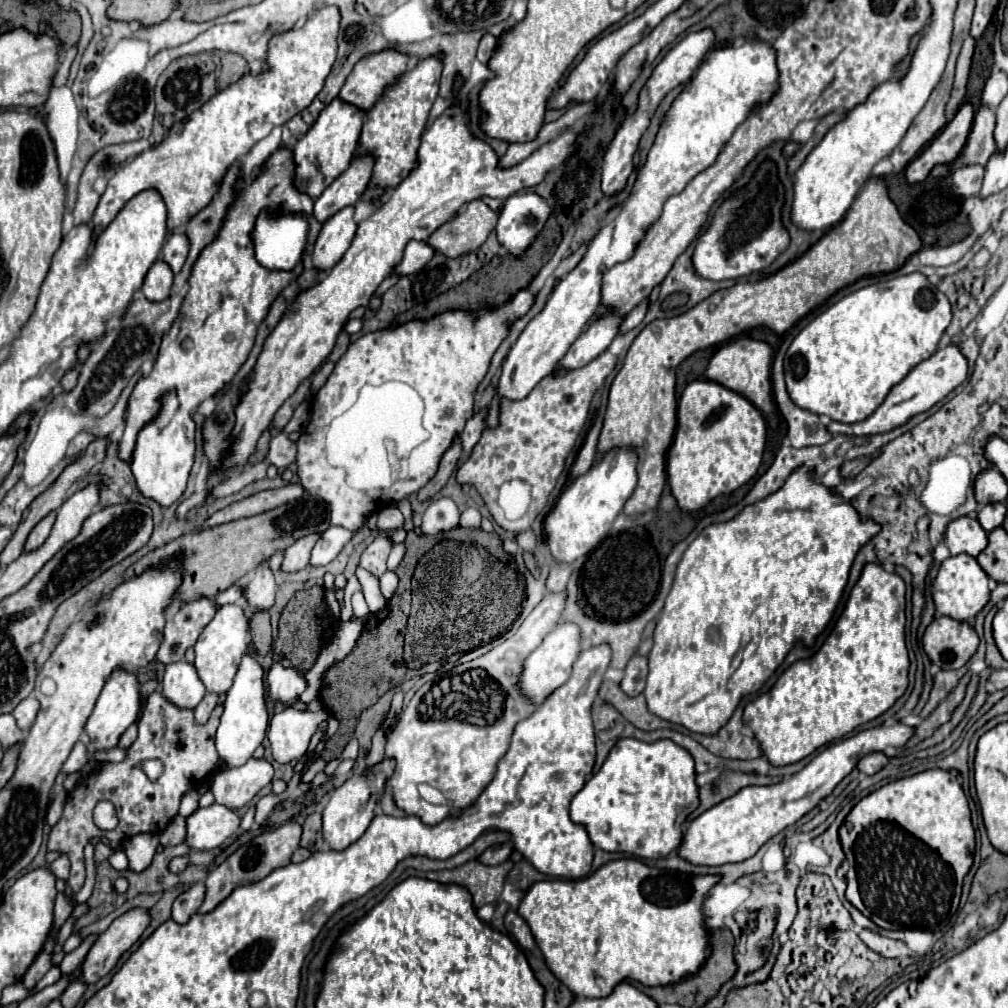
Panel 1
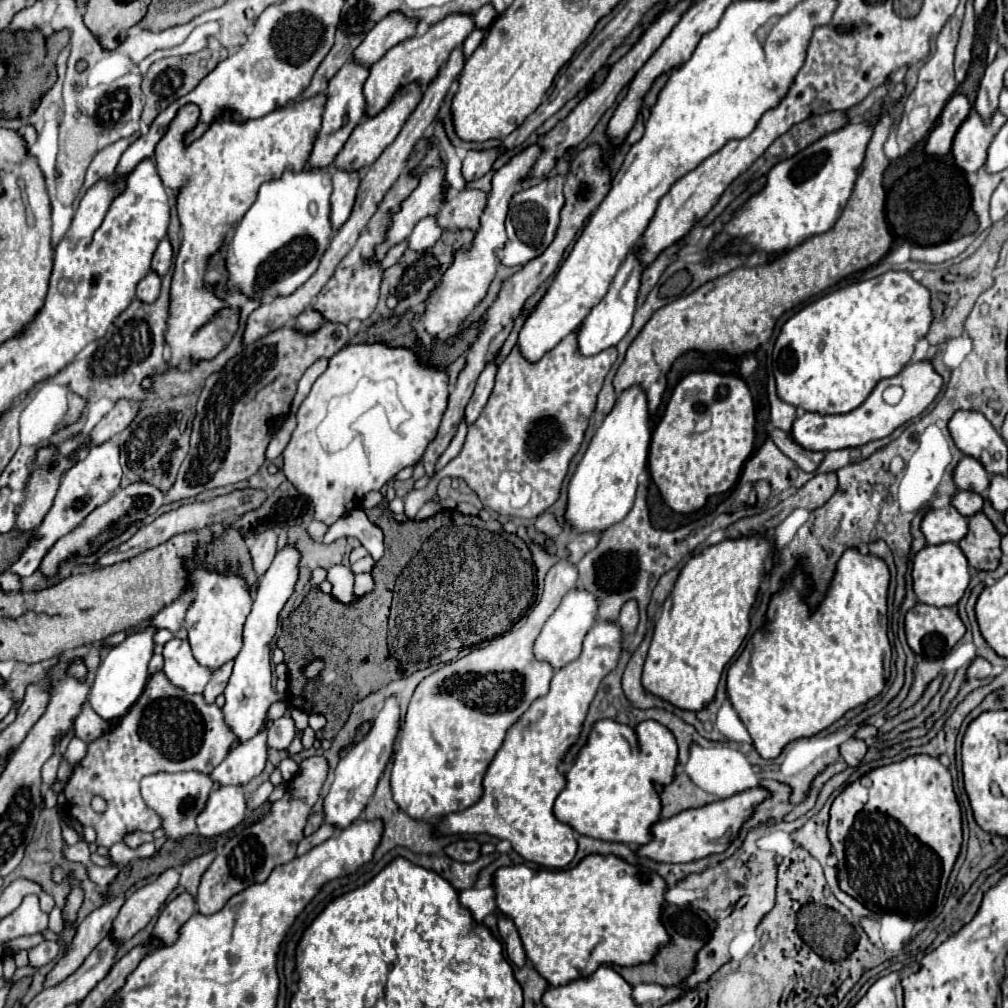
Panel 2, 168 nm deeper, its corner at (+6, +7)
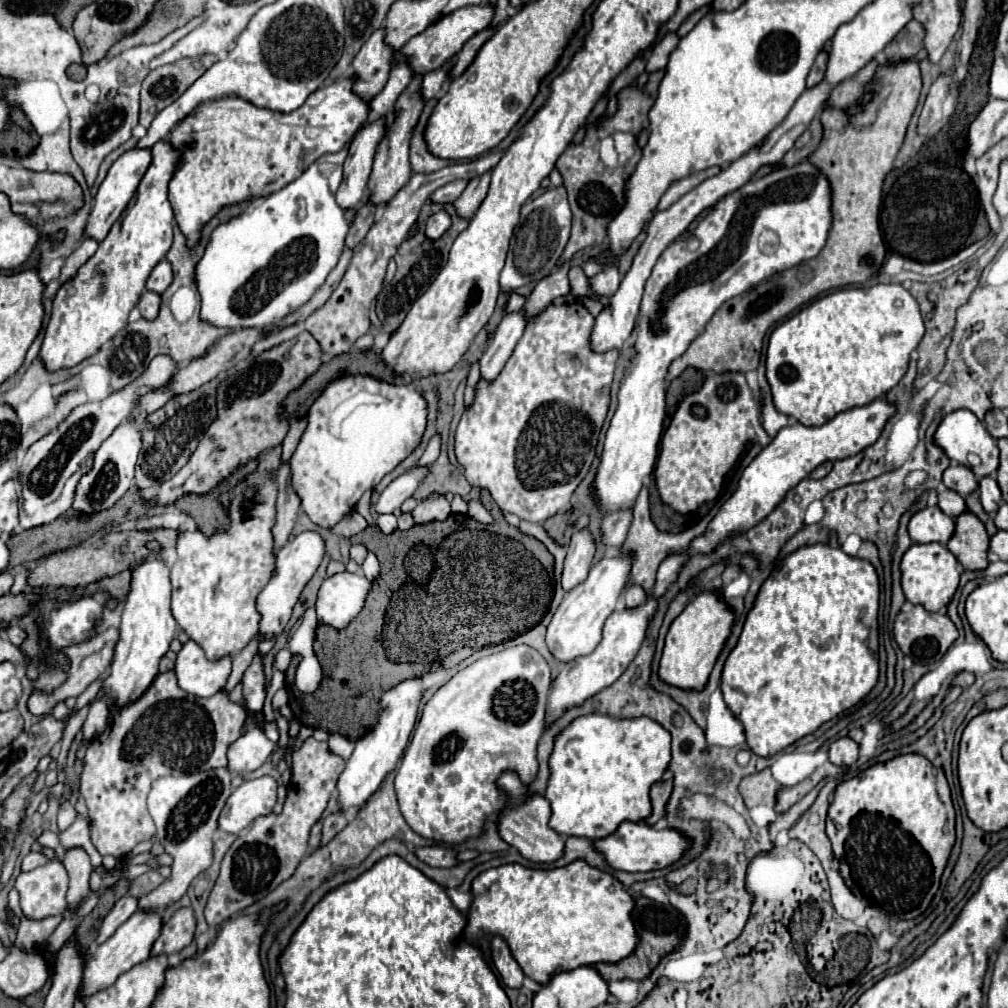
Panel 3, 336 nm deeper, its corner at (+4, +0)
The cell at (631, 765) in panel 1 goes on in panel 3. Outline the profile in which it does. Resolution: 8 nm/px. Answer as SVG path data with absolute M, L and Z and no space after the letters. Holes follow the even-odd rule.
M603 714L577 718L557 736L549 760L551 778L545 790L553 808L549 826L563 836L601 840L625 820L649 818L649 788L661 780L669 762L671 734L651 718L619 720Z

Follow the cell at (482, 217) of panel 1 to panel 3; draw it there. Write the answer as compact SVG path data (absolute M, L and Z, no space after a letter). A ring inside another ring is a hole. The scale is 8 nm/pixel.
M483 174L479 178L473 178L469 182L469 186L465 188L465 192L455 200L455 210L457 210L457 216L459 218L471 218L477 208L481 206L483 198L487 196L487 190L489 190L489 180L491 176L489 174Z

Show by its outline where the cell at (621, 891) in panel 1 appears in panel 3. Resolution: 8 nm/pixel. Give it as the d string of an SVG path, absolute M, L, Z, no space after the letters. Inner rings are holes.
M573 862L571 866L565 866L565 868L553 868L553 870L527 870L525 866L521 864L505 864L505 866L499 866L499 868L491 868L491 870L485 870L481 872L475 880L473 880L473 904L471 904L471 910L469 910L469 916L467 916L467 930L465 930L465 938L467 940L473 940L475 936L479 934L485 934L485 932L491 932L491 934L499 934L507 940L507 944L511 944L511 954L513 958L519 962L521 970L533 978L535 982L539 984L547 984L555 974L559 972L569 972L569 970L575 970L579 966L593 966L593 964L599 964L599 962L607 962L607 964L615 964L615 962L621 962L623 958L631 956L637 946L639 946L639 936L637 936L637 930L635 930L635 924L633 924L633 908L635 908L635 898L623 888L623 884L613 878L609 872L603 872L599 868L593 868L589 866L587 862Z

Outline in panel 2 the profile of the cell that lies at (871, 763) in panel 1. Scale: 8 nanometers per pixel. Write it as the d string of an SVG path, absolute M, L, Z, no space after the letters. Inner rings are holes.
M849 737L847 741L843 741L843 743L839 745L839 753L841 753L841 757L845 759L847 765L857 767L857 765L861 763L861 759L865 757L865 753L867 753L867 745L865 745L865 741L861 741L861 739Z

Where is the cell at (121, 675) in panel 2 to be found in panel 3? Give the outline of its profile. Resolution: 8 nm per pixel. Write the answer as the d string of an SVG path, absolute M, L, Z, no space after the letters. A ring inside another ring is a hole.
M149 542L147 544L151 548L151 554L147 556L145 562L141 562L131 576L131 590L129 596L123 604L123 616L121 616L121 626L119 626L119 642L115 646L115 656L113 662L109 666L109 674L103 680L103 696L101 700L107 702L107 706L117 706L123 708L131 702L135 702L155 680L157 676L157 666L159 660L165 656L165 652L169 650L171 640L177 636L177 622L171 614L171 582L169 582L169 568L165 566L165 560L161 556L159 544L157 542Z

